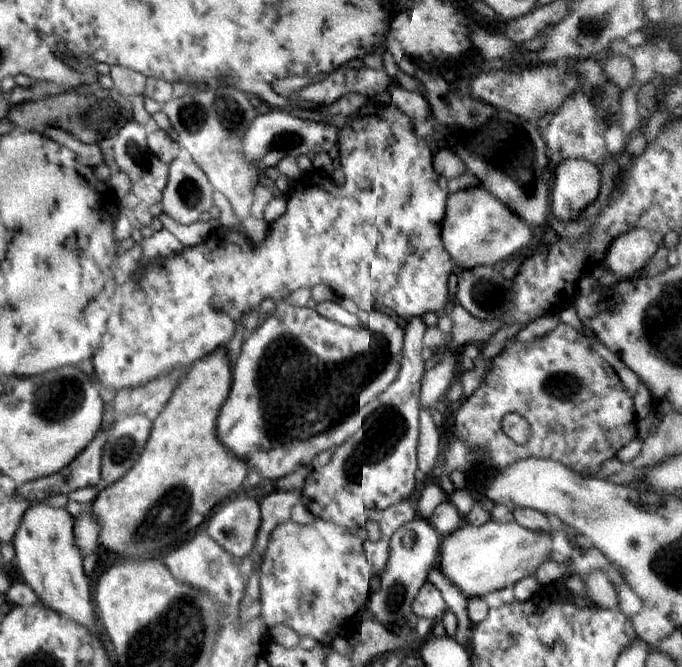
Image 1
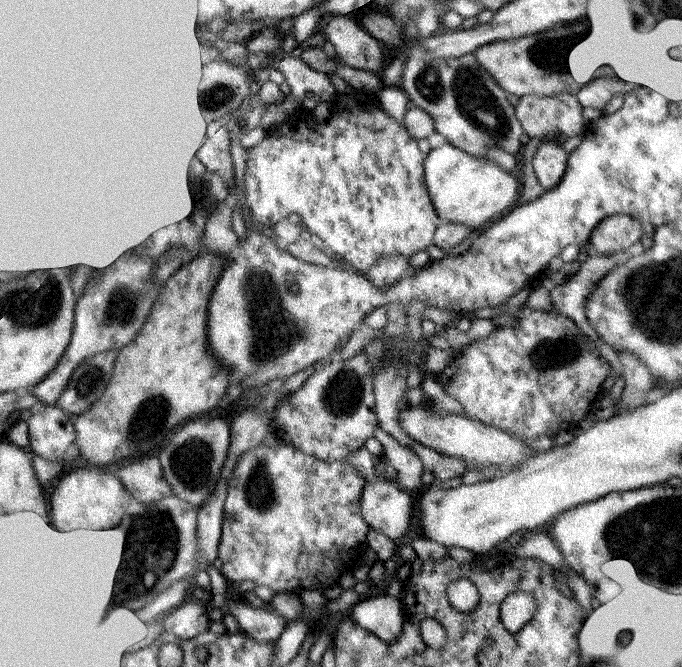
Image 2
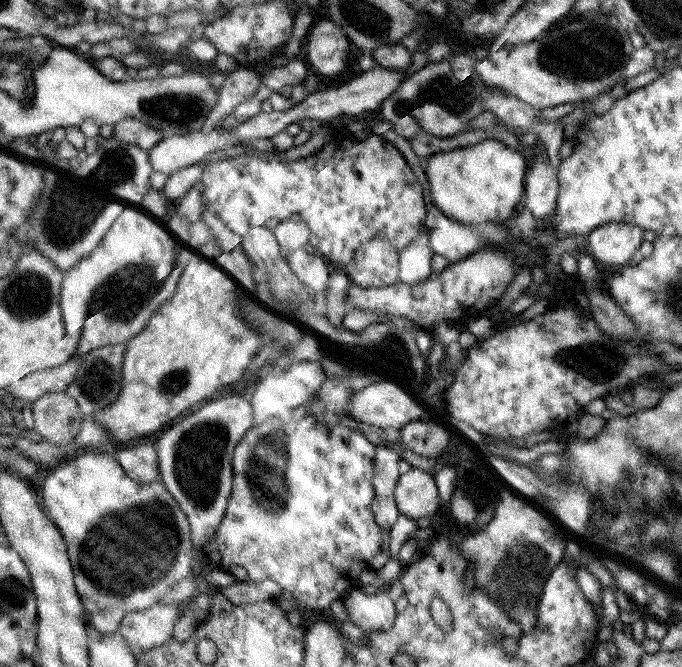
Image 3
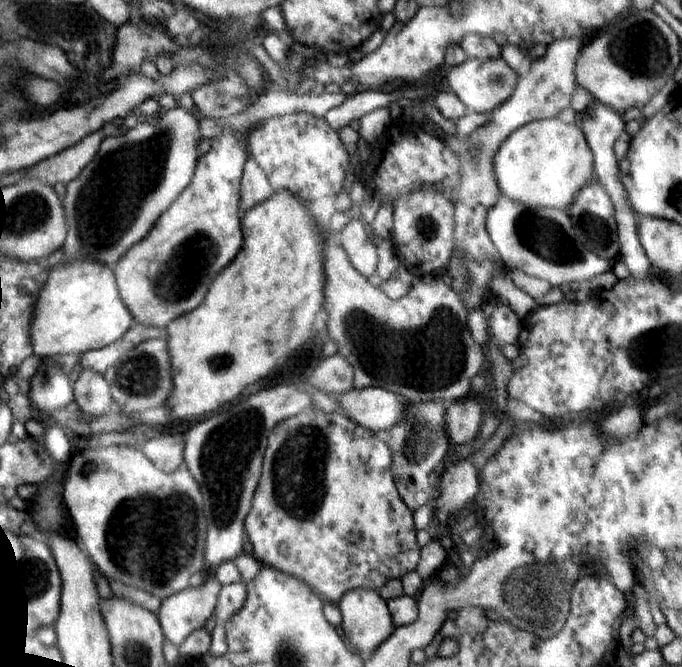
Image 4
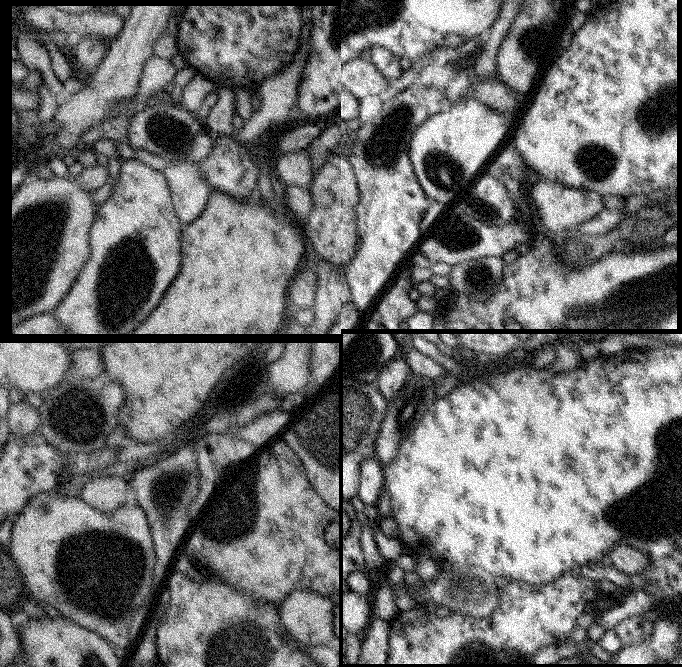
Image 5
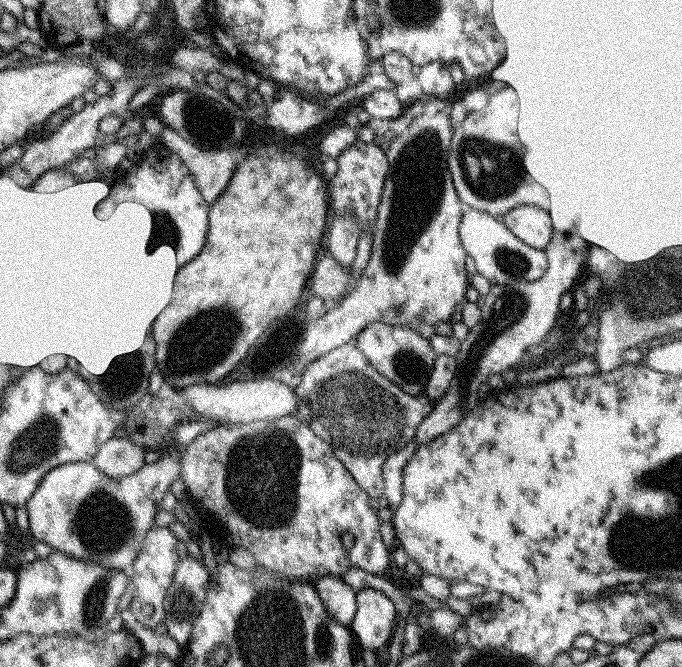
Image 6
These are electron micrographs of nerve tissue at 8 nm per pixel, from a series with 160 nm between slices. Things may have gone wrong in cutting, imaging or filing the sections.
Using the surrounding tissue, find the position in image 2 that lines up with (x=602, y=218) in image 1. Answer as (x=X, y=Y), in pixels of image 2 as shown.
(x=575, y=194)

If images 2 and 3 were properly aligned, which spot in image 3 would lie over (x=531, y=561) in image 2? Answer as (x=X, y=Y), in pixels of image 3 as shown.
(x=538, y=549)

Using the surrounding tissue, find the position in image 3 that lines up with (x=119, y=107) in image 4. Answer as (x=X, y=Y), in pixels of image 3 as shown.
(x=47, y=145)

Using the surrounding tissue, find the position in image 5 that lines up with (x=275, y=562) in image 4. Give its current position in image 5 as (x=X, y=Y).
(x=204, y=583)

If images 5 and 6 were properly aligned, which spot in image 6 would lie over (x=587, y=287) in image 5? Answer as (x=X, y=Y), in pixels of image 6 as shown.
(x=636, y=316)

